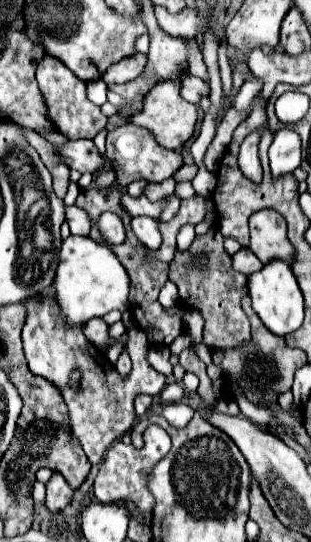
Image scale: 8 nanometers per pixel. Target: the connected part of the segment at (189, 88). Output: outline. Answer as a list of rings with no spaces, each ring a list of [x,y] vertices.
[[[186,76],[180,82],[182,82],[182,98],[190,104],[198,106],[204,96],[210,96],[210,84],[196,76]]]

